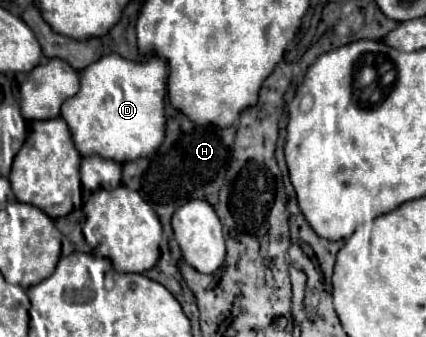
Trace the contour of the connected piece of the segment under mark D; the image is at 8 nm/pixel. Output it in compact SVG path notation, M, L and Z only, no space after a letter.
M110 54L86 66L80 72L80 92L74 98L68 98L62 104L60 116L68 122L74 144L82 156L98 154L100 158L110 158L114 162L132 162L142 156L154 154L164 142L166 130L166 112L164 112L164 96L166 96L166 60L160 56L152 56L146 62L132 62L118 54Z

